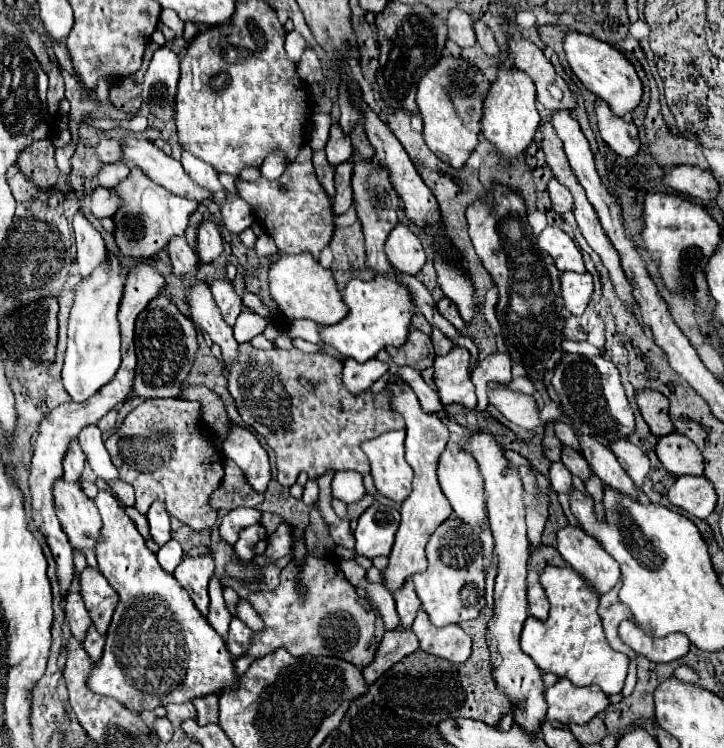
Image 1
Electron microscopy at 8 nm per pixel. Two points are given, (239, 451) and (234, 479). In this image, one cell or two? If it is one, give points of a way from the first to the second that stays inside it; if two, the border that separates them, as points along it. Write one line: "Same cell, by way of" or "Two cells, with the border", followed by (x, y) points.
Two cells, with the border (226, 459), (231, 459), (232, 462), (235, 462), (243, 470), (249, 485), (255, 491), (265, 491)

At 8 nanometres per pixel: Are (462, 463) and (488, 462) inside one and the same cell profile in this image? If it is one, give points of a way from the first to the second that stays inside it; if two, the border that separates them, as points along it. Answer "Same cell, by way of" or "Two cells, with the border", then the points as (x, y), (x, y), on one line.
Two cells, with the border (464, 443), (464, 450), (467, 450), (468, 454), (473, 455), (475, 461), (478, 463), (479, 471), (481, 472), (481, 475), (484, 479), (488, 526)

